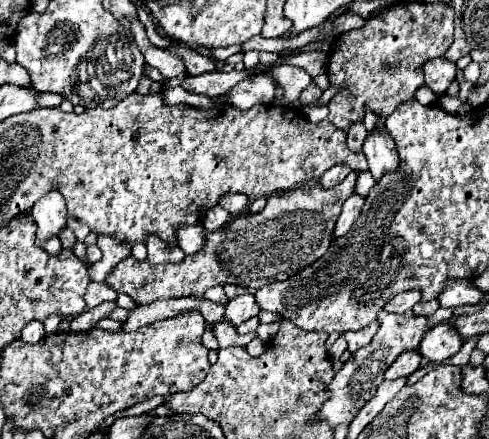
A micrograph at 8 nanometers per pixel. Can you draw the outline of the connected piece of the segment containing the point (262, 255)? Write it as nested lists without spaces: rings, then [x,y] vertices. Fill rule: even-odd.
[[[349,172],[349,176],[331,190],[309,184],[291,192],[273,194],[267,198],[263,212],[241,214],[215,232],[205,230],[207,246],[193,256],[185,256],[181,264],[165,262],[149,266],[147,262],[139,264],[129,256],[117,264],[105,282],[117,292],[129,294],[137,304],[151,304],[161,298],[203,296],[211,286],[237,284],[257,290],[275,280],[287,280],[327,252],[333,240],[335,220],[343,202],[355,192],[355,184],[357,172]]]

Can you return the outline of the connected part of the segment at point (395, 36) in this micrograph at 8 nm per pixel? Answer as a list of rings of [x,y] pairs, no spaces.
[[[397,2],[383,10],[383,14],[375,14],[367,18],[363,28],[343,32],[335,38],[329,52],[327,78],[331,86],[341,86],[339,92],[329,102],[327,120],[337,128],[347,132],[353,124],[361,124],[365,110],[371,108],[377,116],[387,118],[389,112],[395,112],[397,106],[413,100],[415,92],[425,84],[423,80],[423,64],[443,56],[453,44],[455,30],[455,8],[451,4],[425,4],[425,2]]]

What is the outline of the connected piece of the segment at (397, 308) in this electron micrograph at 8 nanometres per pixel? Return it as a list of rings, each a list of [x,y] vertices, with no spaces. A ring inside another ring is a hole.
[[[417,290],[401,292],[401,294],[397,294],[393,300],[389,300],[389,304],[385,304],[383,310],[387,310],[387,312],[397,312],[397,314],[405,314],[405,312],[411,310],[419,300],[421,300],[421,294],[419,294]]]

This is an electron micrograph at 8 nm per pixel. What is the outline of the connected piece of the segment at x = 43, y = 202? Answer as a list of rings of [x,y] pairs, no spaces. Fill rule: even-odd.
[[[51,190],[45,194],[33,208],[25,214],[29,216],[35,226],[37,226],[37,246],[41,248],[45,240],[59,236],[63,228],[67,228],[67,210],[65,210],[65,200],[57,190]]]

